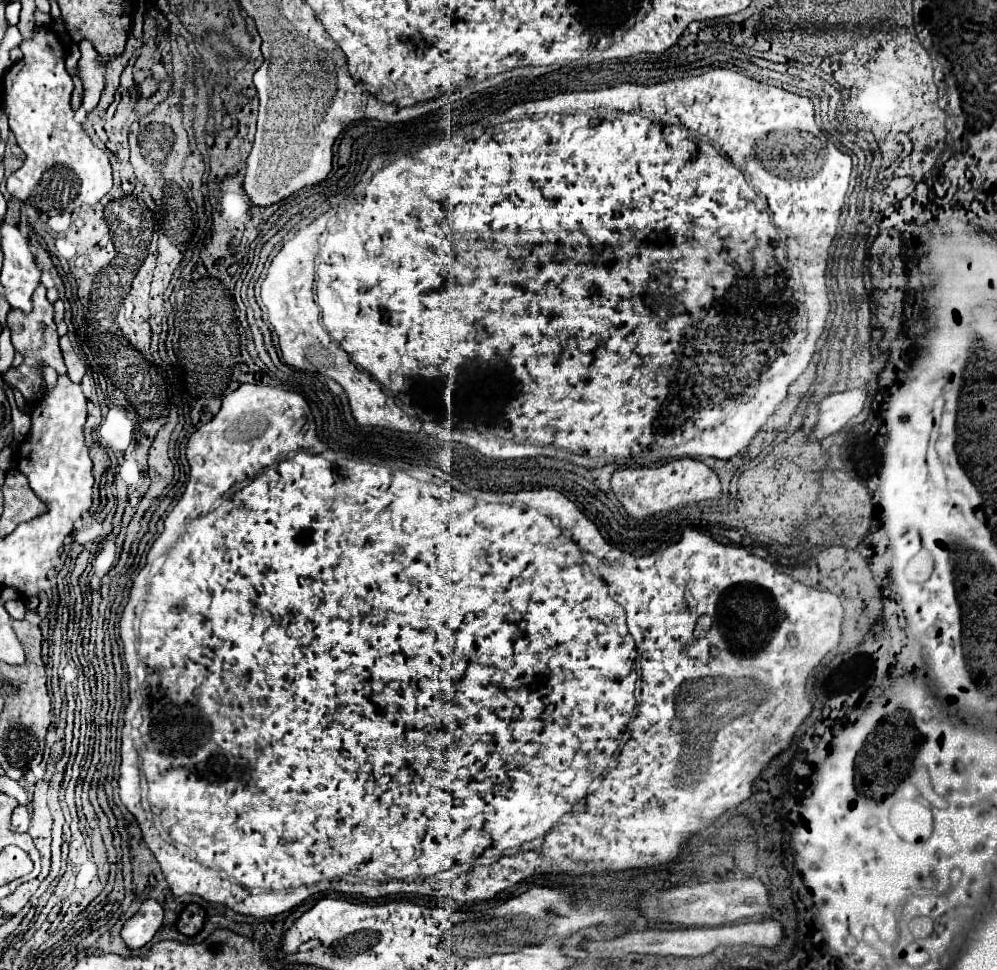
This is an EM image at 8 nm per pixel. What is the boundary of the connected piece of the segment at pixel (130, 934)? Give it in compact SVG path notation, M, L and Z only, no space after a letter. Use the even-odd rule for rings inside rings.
M147 898L141 904L139 912L125 922L121 936L129 948L143 948L155 936L161 924L163 924L163 906L155 898Z

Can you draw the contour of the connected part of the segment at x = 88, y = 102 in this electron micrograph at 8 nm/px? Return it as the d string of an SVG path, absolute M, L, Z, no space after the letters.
M85 40L85 48L81 50L81 60L79 60L79 76L85 88L83 106L87 112L91 112L99 102L99 96L105 88L105 70L107 70L107 64L99 60L99 54L93 48L93 44Z

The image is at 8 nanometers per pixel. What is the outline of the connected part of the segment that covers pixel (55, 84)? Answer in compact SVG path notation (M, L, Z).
M35 26L33 36L23 40L19 48L23 52L23 58L17 64L13 64L5 74L3 110L9 116L9 128L15 134L17 144L27 158L25 164L7 178L7 192L29 206L43 210L43 214L49 214L49 210L53 208L55 214L63 214L63 210L75 210L75 206L93 206L111 190L113 170L107 152L99 150L91 142L81 122L77 122L75 110L71 108L71 94L75 90L75 84L69 72L65 70L65 46L51 28Z

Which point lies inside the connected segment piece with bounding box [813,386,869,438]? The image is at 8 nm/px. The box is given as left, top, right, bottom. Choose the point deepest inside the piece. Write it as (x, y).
(836, 410)

